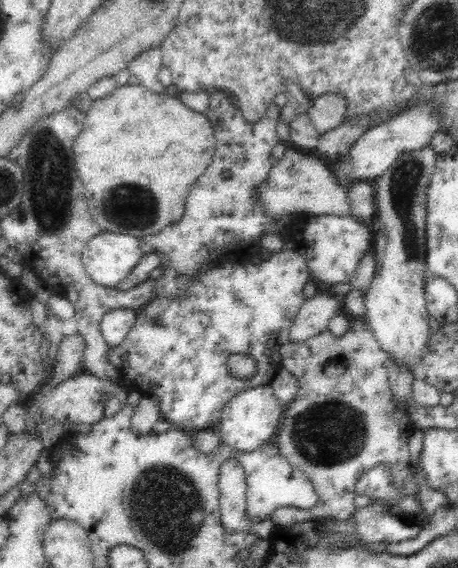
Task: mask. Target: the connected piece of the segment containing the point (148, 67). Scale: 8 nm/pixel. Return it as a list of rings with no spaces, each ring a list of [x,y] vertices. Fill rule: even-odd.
[[[150,47],[148,50],[142,51],[128,63],[128,74],[136,76],[141,86],[146,86],[148,91],[156,93],[164,93],[166,88],[158,79],[158,72],[163,67],[163,54],[160,47]]]

